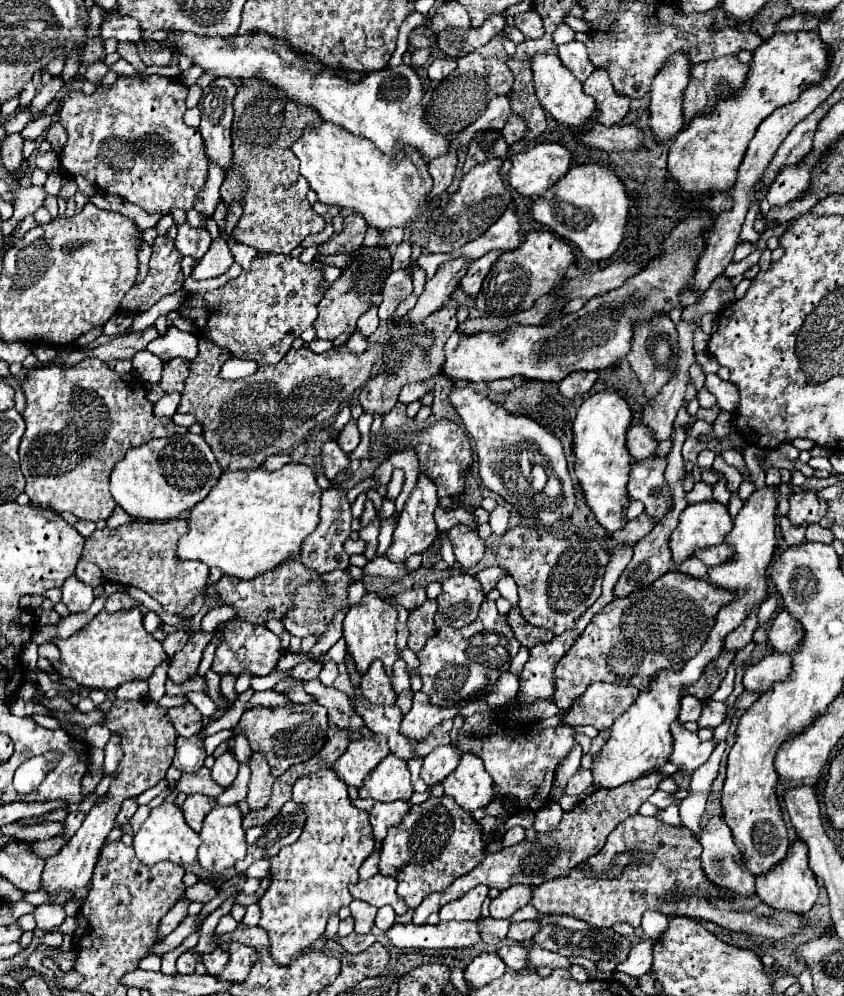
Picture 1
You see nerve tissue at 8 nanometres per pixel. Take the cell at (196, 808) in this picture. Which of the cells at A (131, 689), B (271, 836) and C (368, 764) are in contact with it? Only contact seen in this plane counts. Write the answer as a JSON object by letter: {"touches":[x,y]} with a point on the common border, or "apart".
{"A":"apart","B":"apart","C":"apart"}

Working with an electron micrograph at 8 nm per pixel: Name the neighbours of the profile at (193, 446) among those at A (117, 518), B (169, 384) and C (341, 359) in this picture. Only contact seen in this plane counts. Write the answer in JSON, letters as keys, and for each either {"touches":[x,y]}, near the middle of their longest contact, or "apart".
{"A":{"touches":[125,512]},"B":"apart","C":{"touches":[212,453]}}

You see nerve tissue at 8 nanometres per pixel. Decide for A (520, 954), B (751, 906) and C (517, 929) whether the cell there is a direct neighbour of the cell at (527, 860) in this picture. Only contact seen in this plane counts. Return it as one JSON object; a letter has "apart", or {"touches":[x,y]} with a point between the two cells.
{"A":"apart","B":{"touches":[606,841]},"C":"apart"}

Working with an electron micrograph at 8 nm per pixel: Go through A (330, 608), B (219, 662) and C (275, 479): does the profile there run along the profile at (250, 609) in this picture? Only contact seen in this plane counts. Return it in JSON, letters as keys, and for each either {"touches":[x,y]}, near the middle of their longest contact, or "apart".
{"A":{"touches":[293,595]},"B":{"touches":[256,623]},"C":{"touches":[261,573]}}

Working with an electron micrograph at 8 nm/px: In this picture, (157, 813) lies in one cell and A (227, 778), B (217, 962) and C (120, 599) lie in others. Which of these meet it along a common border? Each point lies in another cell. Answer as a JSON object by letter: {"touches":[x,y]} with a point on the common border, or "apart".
{"A":"apart","B":"apart","C":"apart"}

